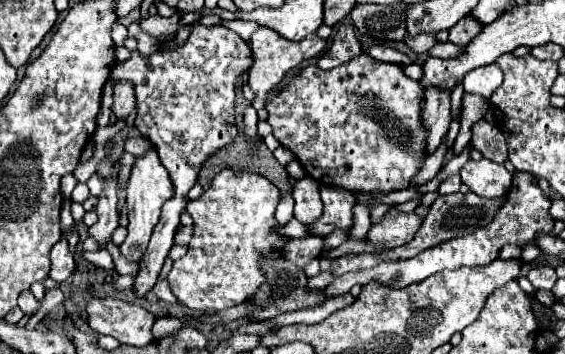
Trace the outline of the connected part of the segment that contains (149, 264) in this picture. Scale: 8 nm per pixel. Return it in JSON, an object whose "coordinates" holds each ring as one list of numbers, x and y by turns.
{"coordinates":[[200,22,190,24,190,28,192,32,182,46,158,48,150,56,142,56,134,50,126,62,116,64,112,70,112,86,120,80,130,80,134,84,136,128,156,146,160,162,170,172,174,184,174,196,162,206,160,222,156,224,148,250,140,262,140,272,134,280,136,296,146,296,156,284,168,250,174,244,180,214,188,204,186,196,196,184,206,158,236,140,236,82,254,62,250,46,232,30,224,26,204,26]]}

